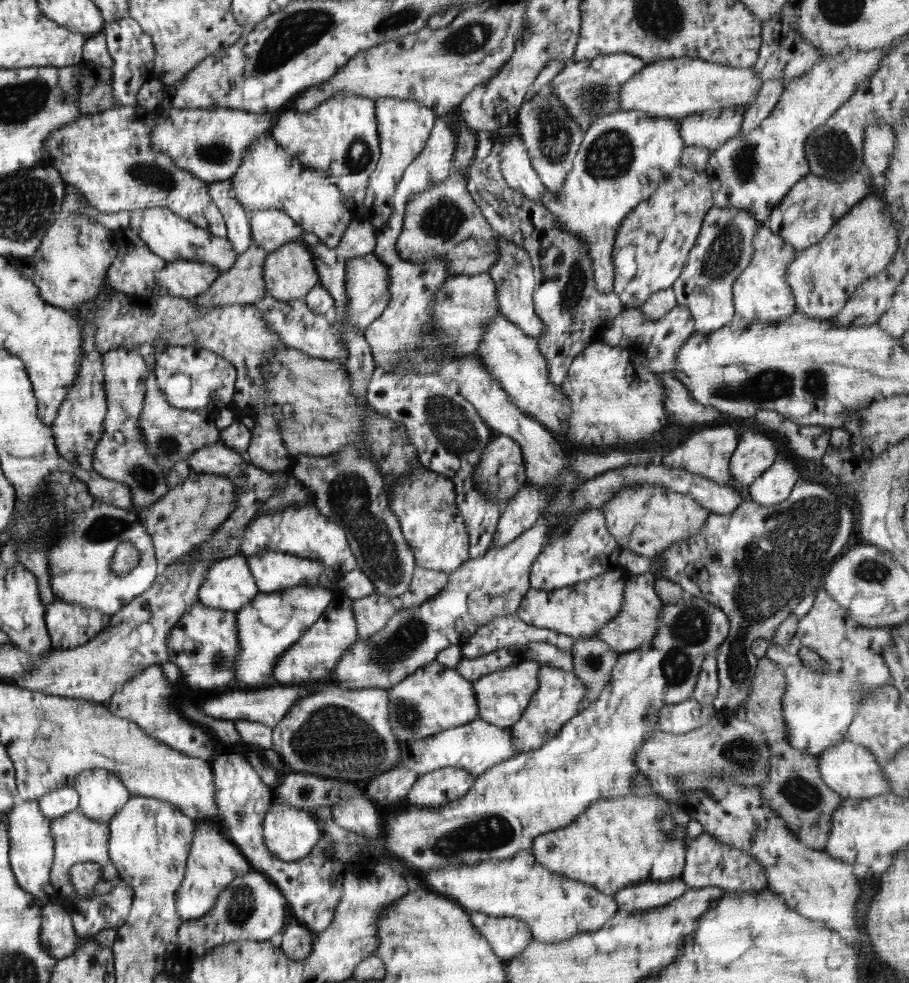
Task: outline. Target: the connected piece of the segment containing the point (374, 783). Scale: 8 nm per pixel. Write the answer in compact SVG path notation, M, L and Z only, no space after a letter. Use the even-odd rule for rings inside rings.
M396 766L371 778L364 794L367 799L382 809L391 806L398 799L404 800L416 778L417 774L411 770Z

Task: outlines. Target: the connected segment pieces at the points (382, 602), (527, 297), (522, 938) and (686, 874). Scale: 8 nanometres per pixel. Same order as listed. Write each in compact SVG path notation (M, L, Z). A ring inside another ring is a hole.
M377 592L363 598L352 599L358 638L365 640L378 632L386 622L396 613L395 601L389 600L385 595Z
M496 236L497 254L499 259L489 267L487 274L493 284L495 284L495 294L497 295L499 313L505 320L519 328L525 336L536 339L540 338L543 324L535 316L532 303L532 292L534 288L533 267L529 256L521 246L517 246L507 240L502 240Z
M468 911L470 923L487 941L493 954L504 961L519 954L533 939L528 926L519 919L493 917Z
M702 830L698 837L688 839L684 844L684 863L679 878L692 889L719 887L727 892L757 890L757 859L751 853L725 846Z

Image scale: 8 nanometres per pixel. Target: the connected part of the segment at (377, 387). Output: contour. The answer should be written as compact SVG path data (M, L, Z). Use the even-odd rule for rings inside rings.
M374 373L367 384L366 403L375 412L401 424L407 433L409 442L416 450L416 460L423 467L443 475L453 483L455 504L463 517L463 524L468 534L468 558L483 556L492 546L500 512L493 501L490 501L479 489L474 487L474 468L479 462L479 455L489 442L491 434L486 424L478 416L473 405L467 402L458 392L449 387L436 374L421 375L409 373L409 376L399 376L397 373Z

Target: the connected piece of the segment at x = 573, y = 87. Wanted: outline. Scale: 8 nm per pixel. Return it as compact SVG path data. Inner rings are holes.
M631 54L597 55L591 60L578 60L565 65L552 76L548 86L571 120L584 132L596 118L613 114L620 108L618 88L644 65L640 58Z

